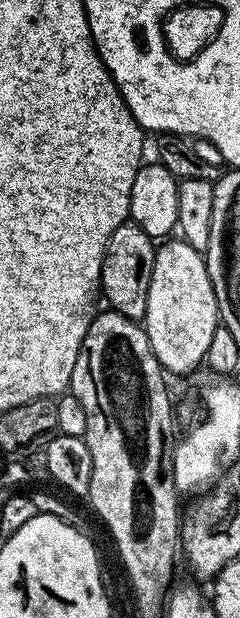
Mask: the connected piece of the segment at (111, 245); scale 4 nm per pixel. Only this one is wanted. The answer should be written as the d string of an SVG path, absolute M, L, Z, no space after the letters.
M125 223L117 226L107 243L107 253L103 259L103 269L99 275L101 296L108 300L110 307L125 318L142 321L147 315L149 302L149 282L153 274L156 241L141 226Z

